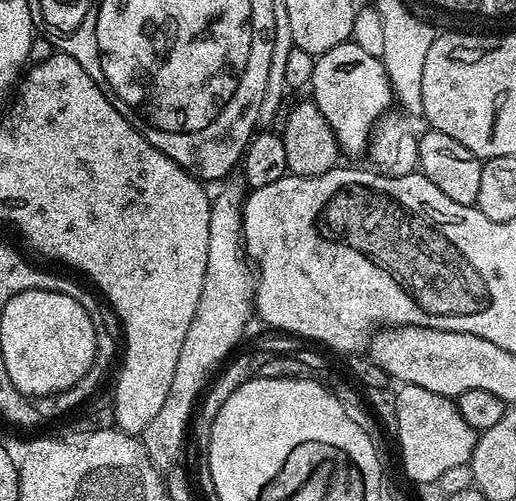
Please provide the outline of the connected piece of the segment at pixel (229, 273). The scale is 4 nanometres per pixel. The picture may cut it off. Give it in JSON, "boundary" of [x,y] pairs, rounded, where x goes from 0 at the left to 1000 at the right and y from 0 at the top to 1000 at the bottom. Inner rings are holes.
{"boundary":[[[444,359],[436,371],[440,373],[432,377],[430,389],[415,389],[411,397],[399,549],[393,553],[384,617],[378,619],[376,639],[355,677],[353,703],[337,737],[320,806],[271,870],[289,920],[308,940],[329,936],[347,918],[360,856],[364,852],[366,858],[384,798],[401,770],[407,739],[455,693],[484,629],[488,633],[494,563],[473,507],[467,457],[477,381],[463,359]]]}

